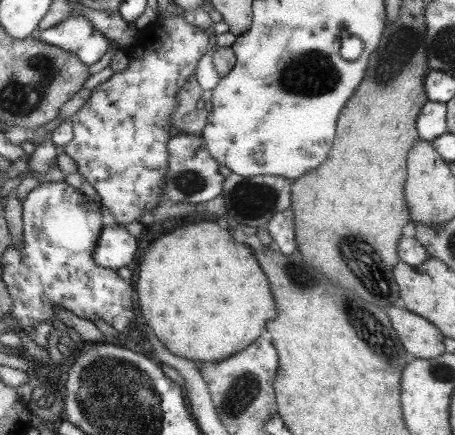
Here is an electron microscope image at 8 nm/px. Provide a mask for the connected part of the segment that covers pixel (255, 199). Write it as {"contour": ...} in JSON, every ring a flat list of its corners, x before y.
{"contour":[[232,172,223,181,223,199,225,200,225,215,231,224,241,224,247,227,263,227,273,216,290,208,292,203,292,182,285,177,257,175,256,177,241,177]]}

